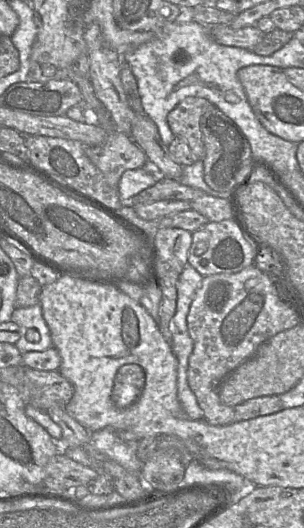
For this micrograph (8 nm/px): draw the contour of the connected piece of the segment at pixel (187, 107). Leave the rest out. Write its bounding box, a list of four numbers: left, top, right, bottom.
[167,97,213,160]

